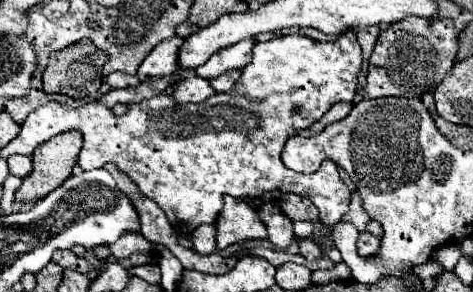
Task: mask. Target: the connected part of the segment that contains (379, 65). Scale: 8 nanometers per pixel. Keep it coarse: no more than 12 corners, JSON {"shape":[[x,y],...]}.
{"shape":[[447,19],[381,31],[365,99],[421,97],[455,65]]}

